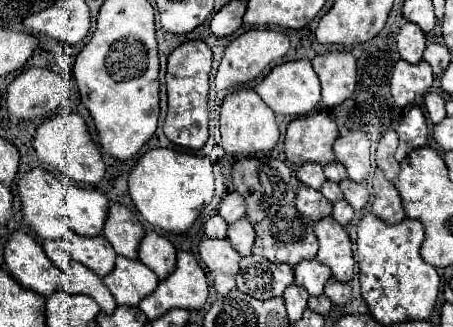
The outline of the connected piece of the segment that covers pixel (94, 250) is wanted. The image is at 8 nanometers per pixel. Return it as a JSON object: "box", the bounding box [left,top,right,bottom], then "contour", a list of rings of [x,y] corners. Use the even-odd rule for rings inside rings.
{"box":[42,232,116,278],"contour":[[[66,232],[66,236],[62,236],[60,240],[42,242],[42,248],[46,254],[48,254],[48,250],[60,248],[74,262],[84,264],[86,268],[90,268],[100,278],[104,278],[108,272],[112,272],[114,260],[116,260],[116,252],[104,236],[82,238],[76,232]]]}

